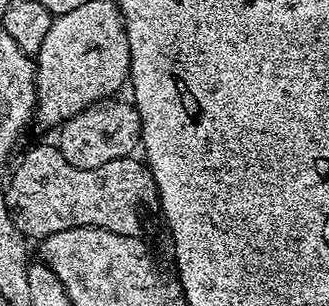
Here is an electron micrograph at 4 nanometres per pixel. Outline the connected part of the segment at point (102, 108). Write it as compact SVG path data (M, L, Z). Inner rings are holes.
M120 97L104 99L101 103L90 105L84 111L70 116L59 128L60 152L78 169L98 170L106 161L118 161L122 157L132 155L141 146L140 130L142 121L131 102L123 103Z

